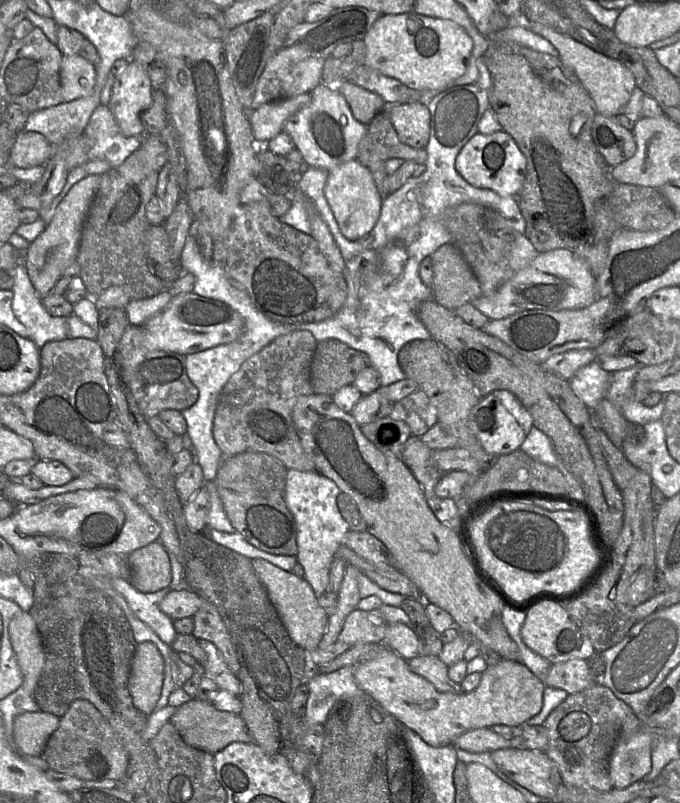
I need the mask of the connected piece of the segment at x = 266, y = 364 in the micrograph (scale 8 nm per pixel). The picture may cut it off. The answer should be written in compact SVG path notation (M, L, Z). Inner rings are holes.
M305 330L279 336L258 353L248 358L223 387L213 418L212 433L224 457L245 452L268 454L280 461L287 470L314 472L315 464L304 452L293 423L293 407L301 396L314 394L310 382L310 366L317 347L317 340Z

